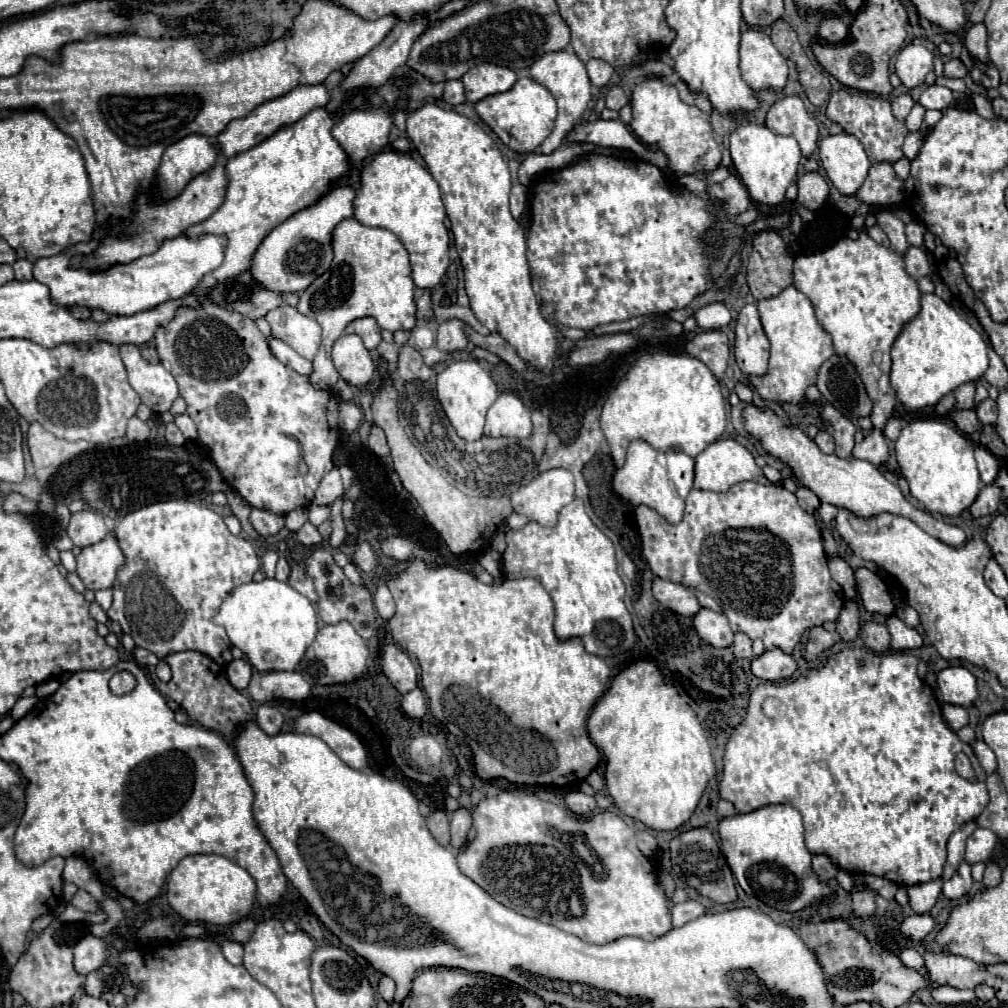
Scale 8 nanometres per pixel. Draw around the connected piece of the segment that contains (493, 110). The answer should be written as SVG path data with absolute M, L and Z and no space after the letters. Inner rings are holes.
M519 76L511 90L483 98L479 104L475 104L475 108L483 122L491 126L503 144L523 154L533 152L543 144L543 140L551 134L557 118L557 102L553 94L529 76Z

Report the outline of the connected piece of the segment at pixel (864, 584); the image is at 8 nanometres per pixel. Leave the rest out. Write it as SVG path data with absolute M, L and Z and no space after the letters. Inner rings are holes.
M859 568L855 572L855 578L857 578L857 590L859 590L859 596L861 596L865 610L885 614L885 616L893 614L895 606L891 602L889 588L877 574L873 574L867 568Z

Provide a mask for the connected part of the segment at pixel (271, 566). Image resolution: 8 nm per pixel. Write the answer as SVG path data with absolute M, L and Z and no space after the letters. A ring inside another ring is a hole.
M273 550L265 552L265 556L263 556L263 572L265 572L267 578L273 578L275 576L277 560L279 560L279 554L277 552L273 552Z

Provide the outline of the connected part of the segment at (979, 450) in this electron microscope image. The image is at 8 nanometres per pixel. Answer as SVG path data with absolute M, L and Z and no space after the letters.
M983 446L975 448L975 460L979 466L979 474L981 474L981 482L983 484L991 484L999 472L999 460Z

